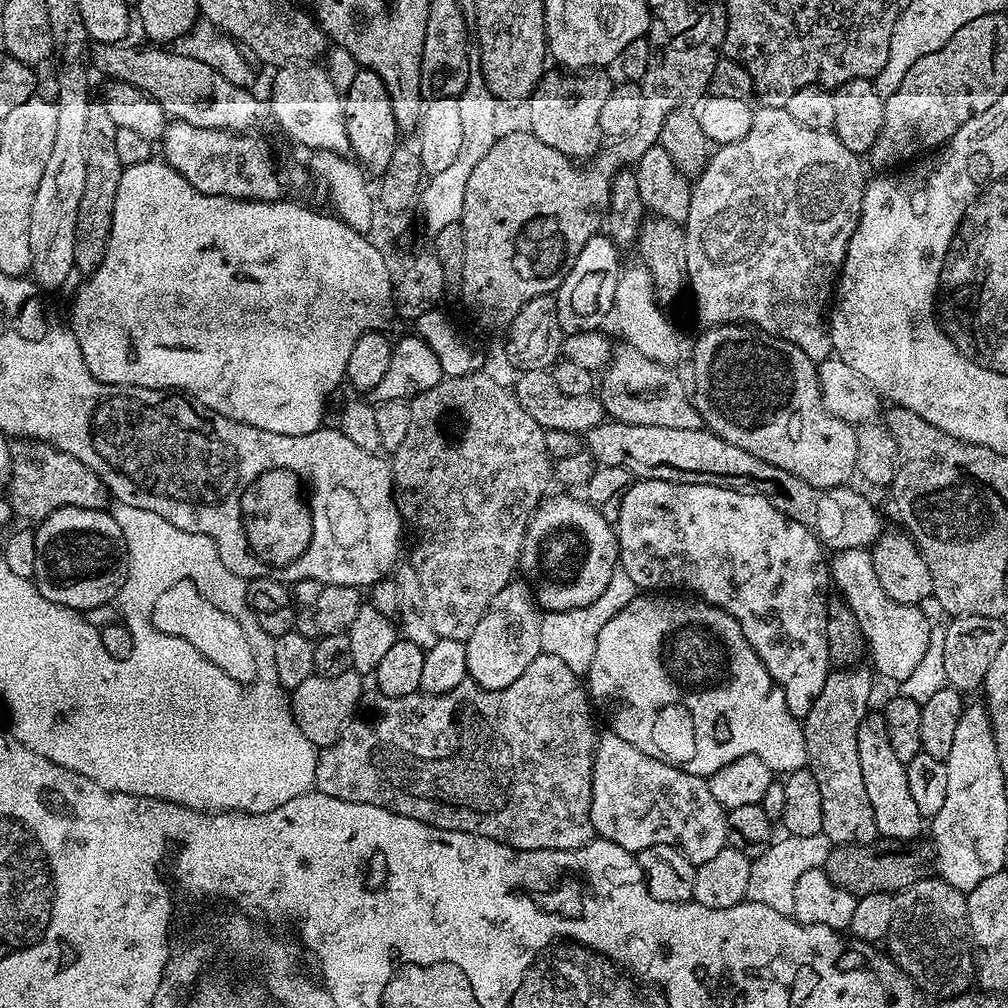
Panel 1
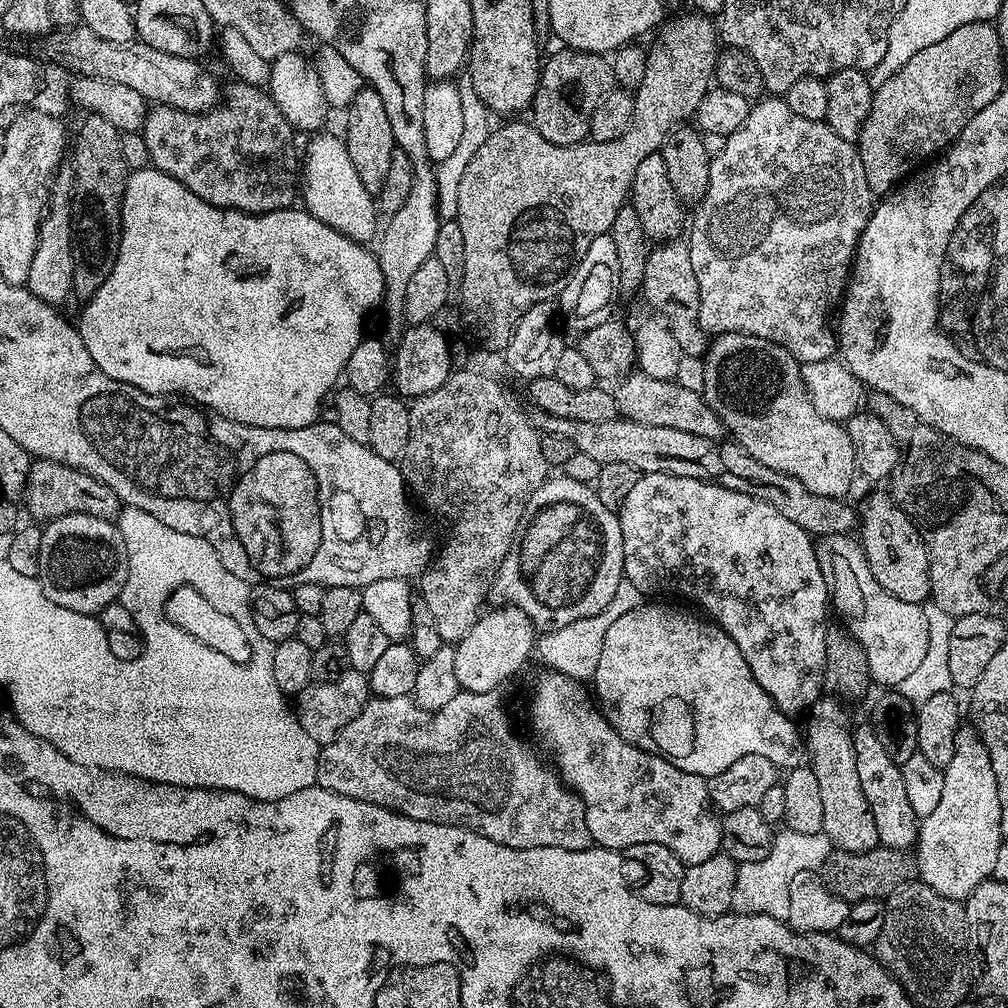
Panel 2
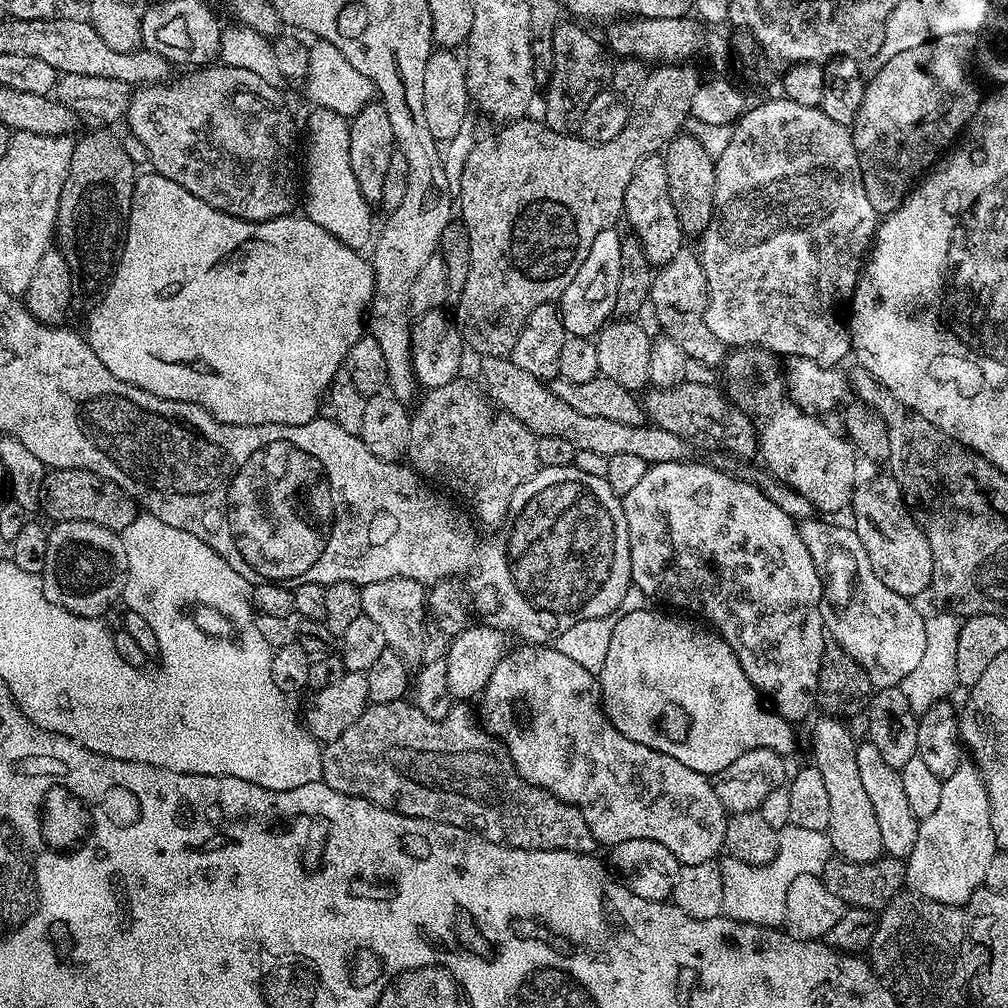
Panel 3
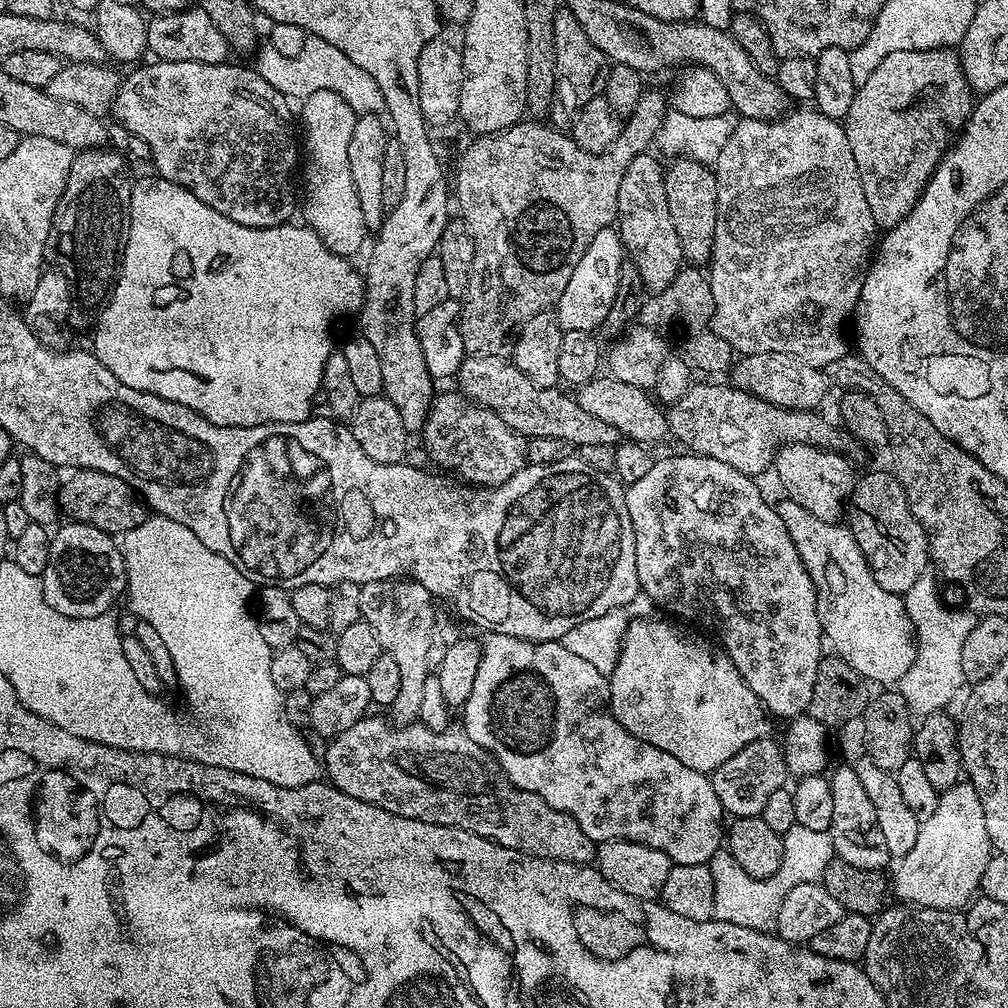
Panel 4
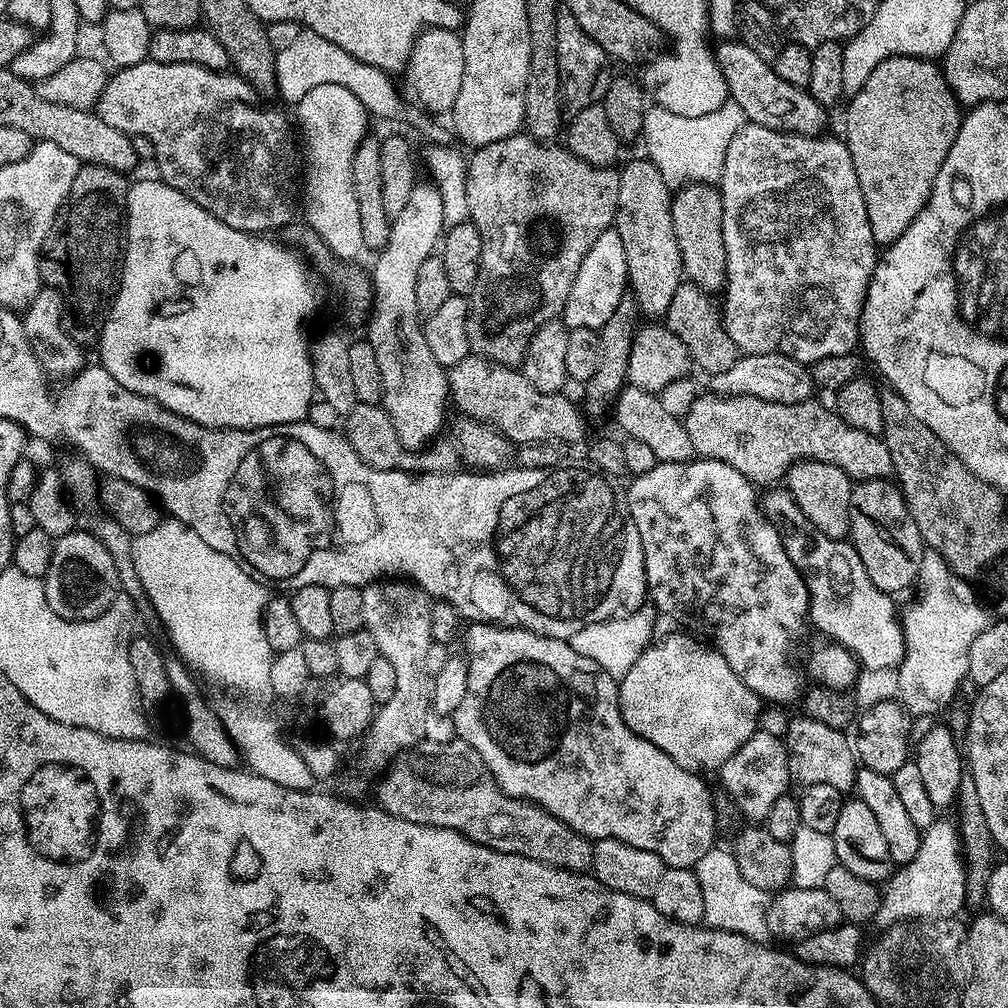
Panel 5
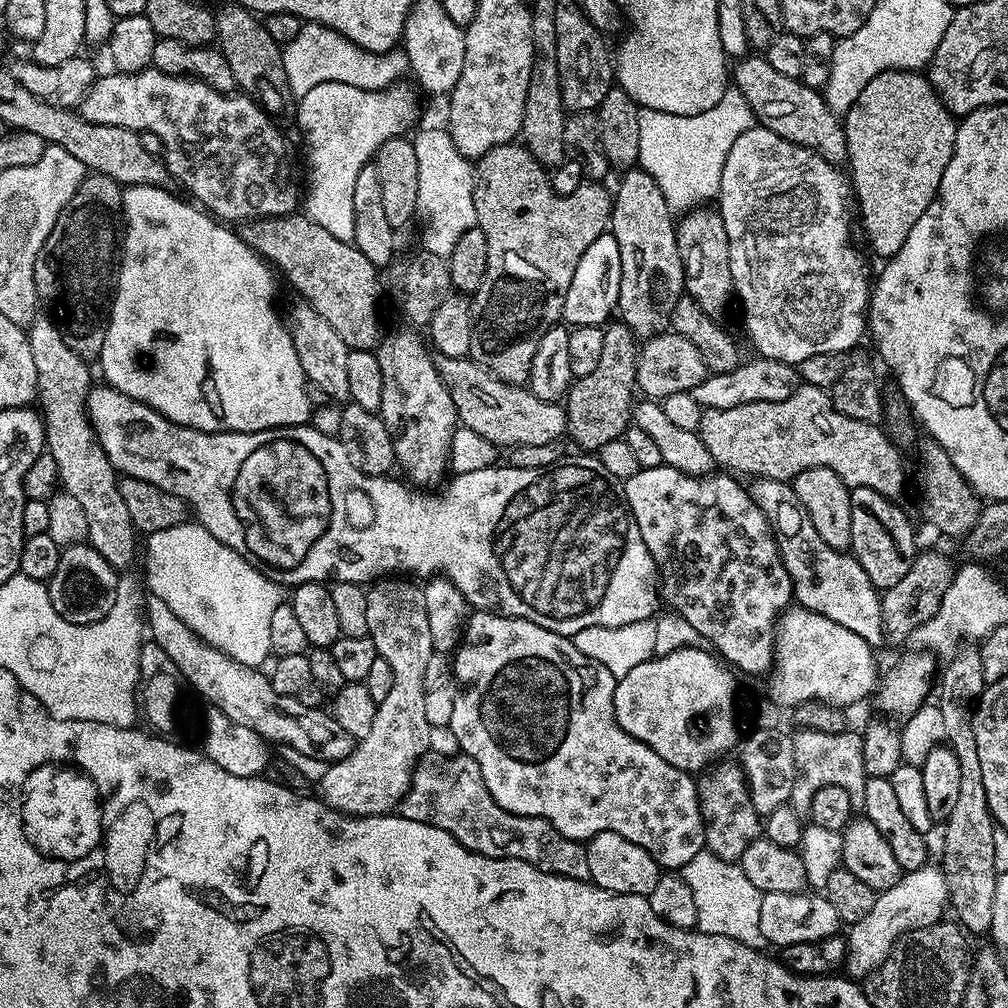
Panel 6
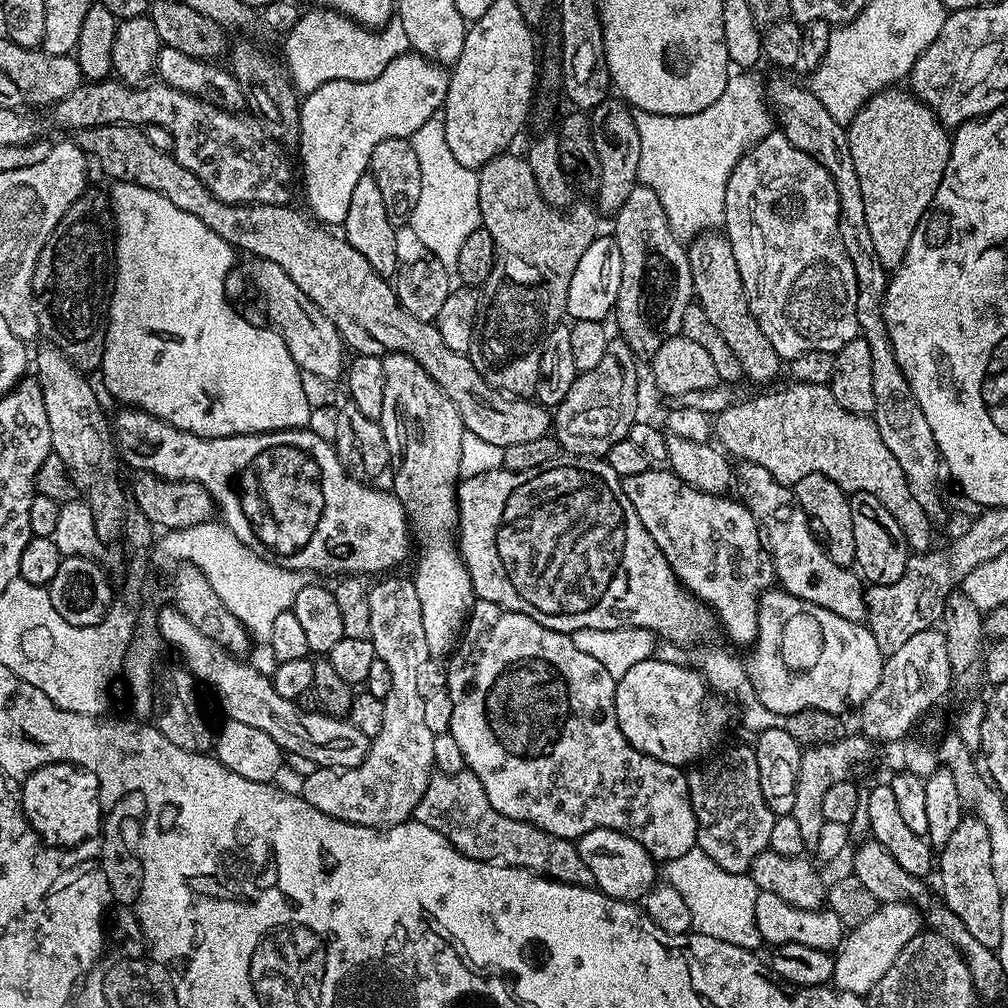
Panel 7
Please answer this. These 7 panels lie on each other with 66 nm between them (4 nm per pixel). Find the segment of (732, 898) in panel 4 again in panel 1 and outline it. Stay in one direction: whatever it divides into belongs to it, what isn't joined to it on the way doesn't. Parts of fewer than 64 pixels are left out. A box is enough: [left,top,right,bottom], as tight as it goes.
[746,832,834,916]

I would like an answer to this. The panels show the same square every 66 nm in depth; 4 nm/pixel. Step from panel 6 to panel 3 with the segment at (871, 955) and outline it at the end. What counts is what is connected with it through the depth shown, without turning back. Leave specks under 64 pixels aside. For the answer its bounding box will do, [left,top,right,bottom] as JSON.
[904,762,998,906]

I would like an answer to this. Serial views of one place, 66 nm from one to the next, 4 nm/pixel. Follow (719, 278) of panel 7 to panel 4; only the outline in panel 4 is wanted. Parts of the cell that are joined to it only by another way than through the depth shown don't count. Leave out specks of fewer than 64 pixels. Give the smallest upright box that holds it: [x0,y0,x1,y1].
[664,158,718,266]

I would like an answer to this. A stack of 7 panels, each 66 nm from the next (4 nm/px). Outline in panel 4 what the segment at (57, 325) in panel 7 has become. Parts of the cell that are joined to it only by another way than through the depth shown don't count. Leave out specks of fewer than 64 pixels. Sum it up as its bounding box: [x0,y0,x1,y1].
[46,146,134,309]

